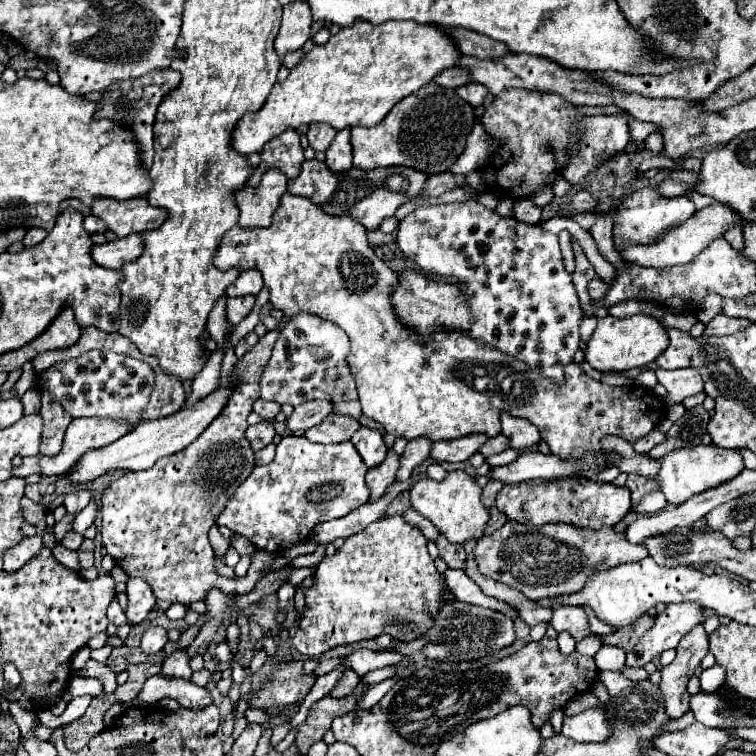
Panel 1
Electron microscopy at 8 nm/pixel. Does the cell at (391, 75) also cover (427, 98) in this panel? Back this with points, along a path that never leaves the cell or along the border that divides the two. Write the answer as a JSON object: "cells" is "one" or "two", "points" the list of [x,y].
{"cells":"two","points":[[351,128],[357,126],[376,126],[387,116],[395,104],[398,104],[407,96],[418,92],[422,87],[434,81]]}

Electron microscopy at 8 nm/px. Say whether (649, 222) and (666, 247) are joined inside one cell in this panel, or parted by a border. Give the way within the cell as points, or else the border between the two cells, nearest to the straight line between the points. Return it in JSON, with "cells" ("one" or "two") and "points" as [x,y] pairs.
{"cells":"two","points":[[622,255],[625,253],[626,245],[657,243],[659,236],[665,235],[673,230],[673,228],[685,223],[697,211]]}

